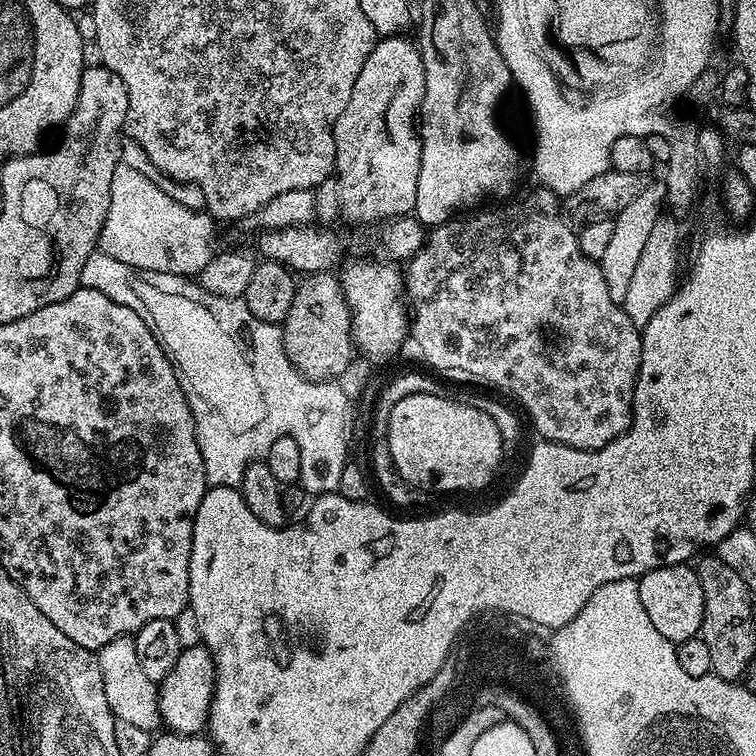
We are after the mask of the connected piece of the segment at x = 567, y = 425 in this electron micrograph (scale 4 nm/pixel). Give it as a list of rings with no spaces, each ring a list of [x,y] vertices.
[[[543,186],[537,189],[537,192],[532,192],[521,200],[509,199],[504,202],[509,204],[504,204],[501,208],[485,207],[463,218],[447,220],[445,224],[435,225],[427,233],[423,248],[407,261],[402,272],[404,295],[410,309],[410,336],[413,341],[416,339],[416,348],[424,355],[425,362],[430,367],[437,368],[432,369],[437,373],[465,372],[466,375],[473,376],[492,388],[501,388],[502,391],[509,392],[532,415],[532,424],[544,435],[541,437],[545,441],[565,444],[578,450],[598,450],[622,436],[632,424],[632,395],[642,358],[642,332],[627,316],[624,307],[614,298],[610,298],[610,290],[606,286],[606,278],[599,263],[582,254],[579,235],[574,228],[572,232],[571,226],[560,217],[557,193]]]

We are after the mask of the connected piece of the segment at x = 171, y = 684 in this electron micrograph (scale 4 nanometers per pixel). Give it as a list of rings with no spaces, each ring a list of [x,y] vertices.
[[[195,643],[188,649],[185,647],[179,653],[181,656],[177,655],[171,661],[172,669],[165,674],[164,681],[161,679],[158,684],[161,725],[167,731],[177,732],[183,736],[199,736],[207,729],[212,695],[216,689],[216,667],[212,655],[203,643]]]

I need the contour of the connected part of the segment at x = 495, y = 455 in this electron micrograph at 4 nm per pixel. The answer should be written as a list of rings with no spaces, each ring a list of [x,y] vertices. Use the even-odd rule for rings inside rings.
[[[410,394],[388,412],[388,445],[398,474],[417,490],[472,492],[492,480],[506,442],[490,414],[482,414],[475,403],[463,404],[448,396]]]

